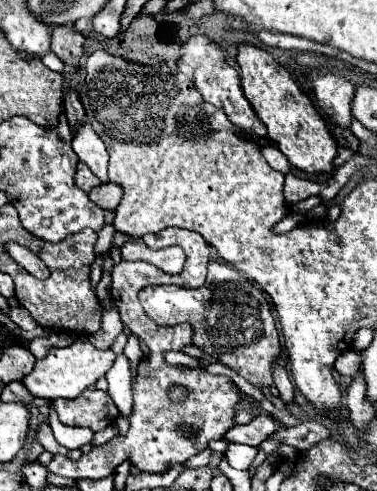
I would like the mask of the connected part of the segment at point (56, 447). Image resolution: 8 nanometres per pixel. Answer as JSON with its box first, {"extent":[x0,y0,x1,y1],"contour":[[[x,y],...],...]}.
{"extent":[36,424,82,460],"contour":[[[42,424],[38,430],[36,430],[36,436],[38,436],[38,442],[52,454],[60,454],[60,456],[66,456],[70,460],[78,460],[82,456],[82,450],[70,450],[70,448],[64,448],[56,442],[52,430],[48,424]]]}

